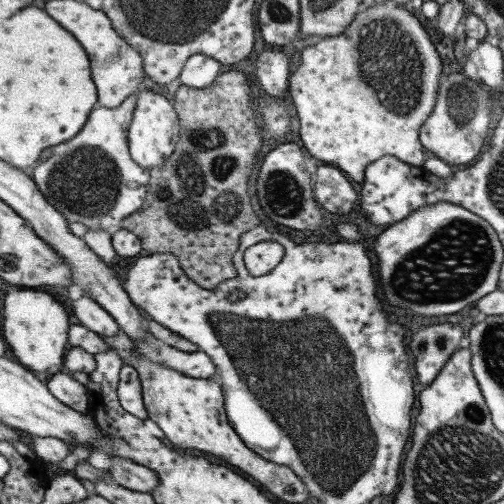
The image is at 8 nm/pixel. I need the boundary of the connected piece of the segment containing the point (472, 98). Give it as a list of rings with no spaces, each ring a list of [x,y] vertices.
[[[463,74],[441,76],[439,92],[429,116],[418,130],[418,139],[427,155],[437,157],[450,166],[471,166],[488,138],[491,109],[498,104],[495,95],[483,89],[483,84],[465,78]]]

